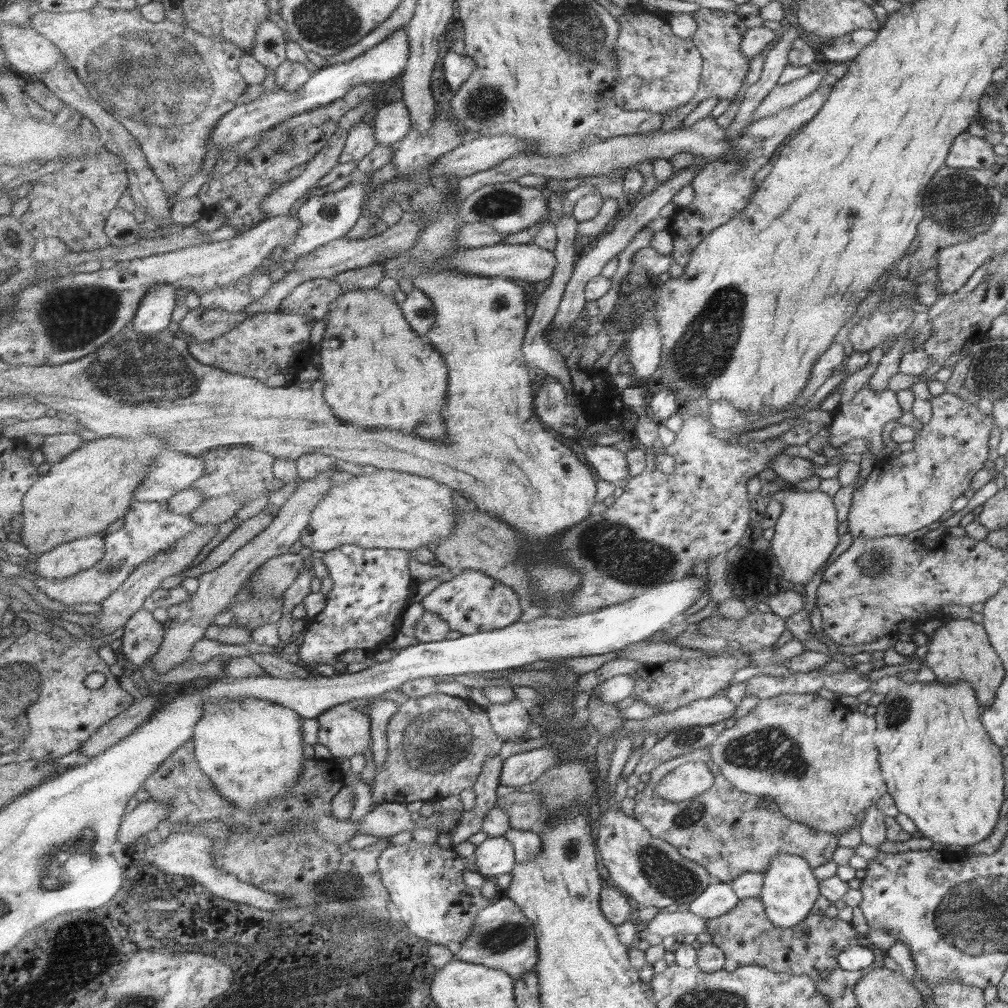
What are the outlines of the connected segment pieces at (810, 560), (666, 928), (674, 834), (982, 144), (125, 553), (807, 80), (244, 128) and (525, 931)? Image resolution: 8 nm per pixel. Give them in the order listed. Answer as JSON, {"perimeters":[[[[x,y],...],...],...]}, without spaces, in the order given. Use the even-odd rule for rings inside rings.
{"perimeters":[[[[786,485],[772,497],[781,505],[781,512],[773,526],[771,552],[779,564],[783,580],[803,586],[827,562],[839,542],[838,522],[832,497],[823,494],[819,489],[804,491],[796,485]]],[[[674,909],[672,912],[660,912],[649,922],[644,925],[641,932],[641,938],[649,934],[657,934],[665,938],[675,933],[685,934],[703,934],[707,930],[705,919],[698,914],[690,911],[678,912]]],[[[703,747],[661,764],[650,775],[645,788],[633,798],[636,805],[632,815],[650,830],[655,838],[670,842],[685,857],[701,863],[714,882],[730,883],[737,876],[737,872],[763,873],[763,870],[767,870],[771,858],[779,854],[800,856],[812,869],[830,861],[830,855],[838,847],[839,833],[827,833],[813,829],[805,823],[791,821],[768,798],[765,806],[758,807],[759,798],[757,794],[747,794],[731,786],[731,782],[727,781],[710,761],[709,748]],[[698,761],[703,762],[713,776],[713,784],[703,791],[703,794],[675,802],[655,792],[655,787],[663,777],[685,764]]],[[[965,130],[951,143],[943,166],[953,169],[990,170],[998,160],[999,157],[993,153],[989,143]]],[[[134,501],[129,513],[124,517],[124,524],[118,530],[105,536],[106,554],[101,562],[91,566],[89,570],[83,570],[71,578],[65,580],[51,580],[41,576],[35,576],[33,584],[38,590],[52,599],[57,599],[69,606],[84,602],[85,604],[101,604],[109,598],[126,580],[135,568],[143,565],[143,562],[156,558],[157,554],[185,538],[189,532],[199,528],[200,524],[189,514],[179,514],[169,509],[167,501],[143,502]]],[[[816,65],[803,77],[779,86],[775,85],[767,92],[759,106],[755,108],[755,112],[751,116],[751,122],[771,115],[771,113],[781,110],[781,108],[787,108],[787,106],[791,106],[791,104],[795,104],[795,102],[799,102],[803,98],[807,98],[809,94],[813,93],[813,90],[820,88],[825,73],[825,68]]],[[[401,28],[401,30],[393,32],[387,40],[379,42],[377,46],[373,46],[351,62],[319,68],[312,73],[309,82],[299,92],[287,92],[287,90],[280,88],[275,94],[263,93],[258,98],[247,99],[247,103],[237,105],[221,117],[219,124],[215,127],[215,132],[206,144],[206,150],[211,150],[211,148],[227,150],[229,147],[235,147],[245,138],[259,135],[293,116],[343,98],[357,84],[368,85],[372,82],[387,82],[387,80],[405,72],[407,63],[409,63],[410,50],[407,28]]],[[[501,895],[495,904],[479,912],[473,932],[465,942],[460,943],[455,960],[483,963],[485,966],[507,971],[516,980],[523,978],[527,972],[535,971],[539,962],[535,923],[523,913],[517,902]]]]}

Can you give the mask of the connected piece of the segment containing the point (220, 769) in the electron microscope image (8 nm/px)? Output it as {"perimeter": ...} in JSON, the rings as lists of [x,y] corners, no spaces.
{"perimeter":[[[247,699],[243,702],[205,704],[205,713],[197,722],[193,737],[196,760],[201,770],[211,778],[219,794],[232,801],[237,808],[251,809],[269,800],[283,800],[291,788],[297,786],[307,758],[301,729],[301,715],[291,707],[273,704],[267,700]]]}

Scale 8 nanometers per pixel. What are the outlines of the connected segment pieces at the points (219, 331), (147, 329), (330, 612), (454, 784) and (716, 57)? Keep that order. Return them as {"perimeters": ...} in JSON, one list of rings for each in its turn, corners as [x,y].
{"perimeters":[[[[203,306],[189,309],[181,320],[180,327],[197,342],[207,342],[223,336],[226,332],[238,327],[249,314],[241,312],[227,312],[227,310],[207,310]]],[[[170,284],[155,286],[141,302],[133,320],[133,328],[141,334],[155,336],[165,332],[173,320],[173,310],[177,302],[176,290]]],[[[356,544],[341,545],[324,553],[323,560],[328,566],[334,588],[327,594],[327,606],[320,615],[306,619],[305,641],[299,647],[300,663],[323,663],[334,665],[339,656],[348,650],[361,649],[371,654],[384,646],[384,641],[399,633],[402,627],[401,617],[407,606],[413,602],[416,582],[409,573],[409,560],[413,552],[397,549],[370,549]]],[[[399,691],[380,695],[377,699],[388,699],[399,704],[396,712],[392,713],[387,725],[388,757],[383,765],[377,765],[377,773],[369,782],[372,800],[381,802],[398,802],[409,804],[415,800],[441,800],[444,803],[454,801],[465,788],[473,788],[483,772],[486,763],[499,757],[503,738],[495,732],[487,710],[475,704],[470,699],[455,698],[443,692],[430,696],[411,699]]],[[[699,8],[693,13],[693,18],[697,20],[698,29],[693,35],[693,42],[702,51],[703,72],[702,81],[699,85],[698,93],[691,99],[691,102],[669,109],[662,114],[663,125],[658,132],[671,132],[677,130],[683,124],[683,120],[705,100],[705,98],[717,98],[717,100],[729,100],[733,102],[743,80],[745,80],[746,70],[750,60],[743,57],[743,52],[739,50],[739,42],[742,42],[743,34],[748,29],[743,25],[743,18],[729,11],[715,10],[710,8]]]]}

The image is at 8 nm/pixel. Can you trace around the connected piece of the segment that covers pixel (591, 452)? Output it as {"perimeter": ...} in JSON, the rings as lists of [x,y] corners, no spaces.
{"perimeter":[[[585,445],[583,453],[586,460],[595,468],[598,477],[603,480],[618,484],[630,475],[625,446]]]}

